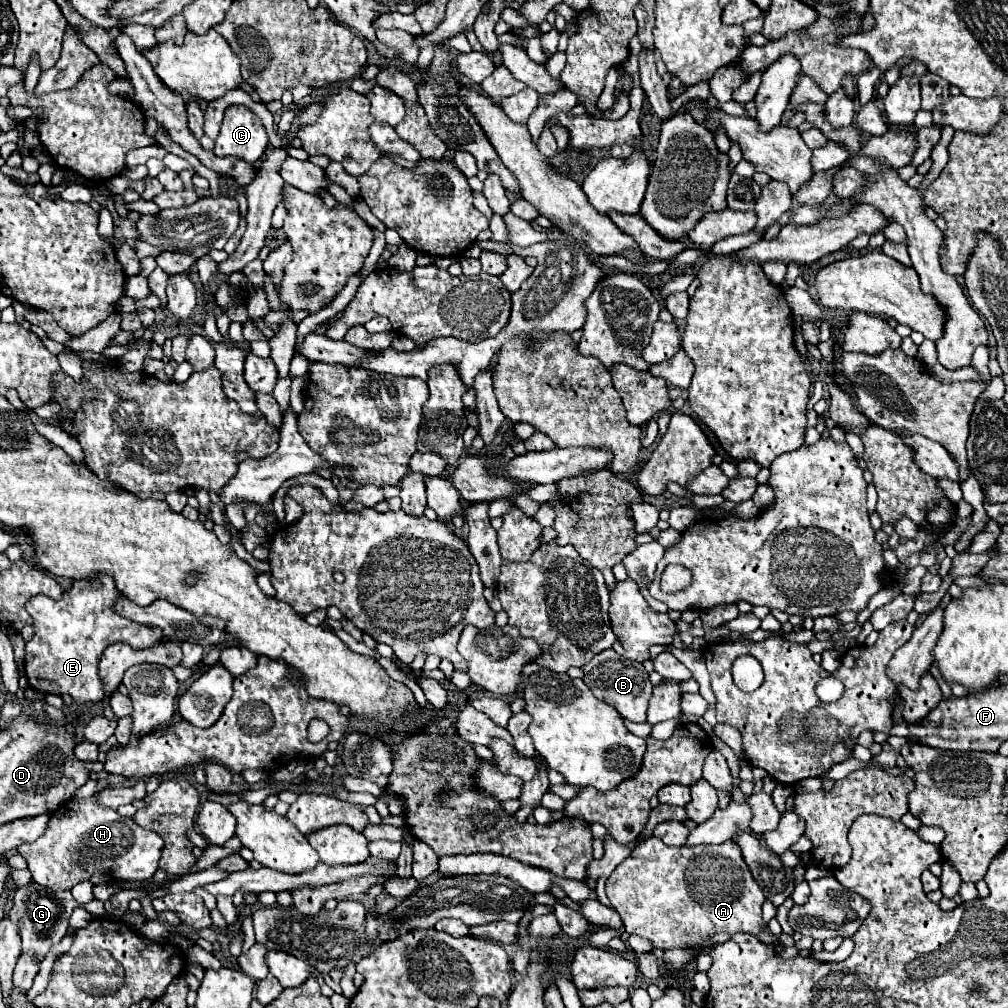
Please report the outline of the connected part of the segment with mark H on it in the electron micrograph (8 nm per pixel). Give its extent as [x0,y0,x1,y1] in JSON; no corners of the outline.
[17,798,163,892]

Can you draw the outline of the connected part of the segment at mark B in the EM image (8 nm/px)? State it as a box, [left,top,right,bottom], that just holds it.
[583,648,653,722]

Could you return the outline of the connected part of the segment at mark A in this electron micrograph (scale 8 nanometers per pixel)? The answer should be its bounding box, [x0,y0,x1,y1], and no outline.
[605,836,775,948]

